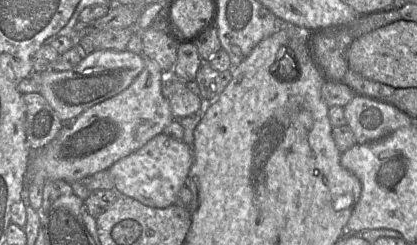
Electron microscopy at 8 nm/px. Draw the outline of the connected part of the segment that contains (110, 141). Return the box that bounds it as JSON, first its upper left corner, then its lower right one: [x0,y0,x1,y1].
[26,54,174,188]

